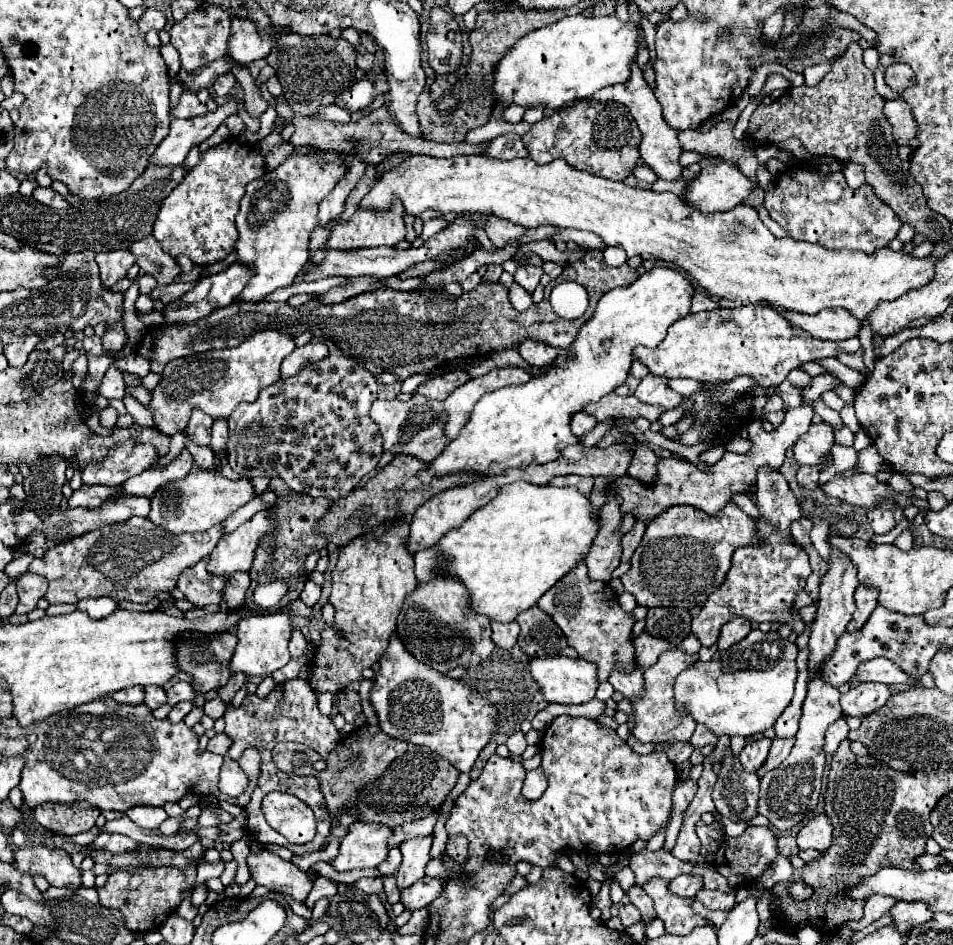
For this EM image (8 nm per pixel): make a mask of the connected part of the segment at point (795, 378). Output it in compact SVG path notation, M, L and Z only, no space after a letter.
M791 370L789 376L787 376L787 380L789 380L793 386L797 386L797 388L805 388L805 386L809 386L811 376L809 376L807 372L803 372L803 370Z

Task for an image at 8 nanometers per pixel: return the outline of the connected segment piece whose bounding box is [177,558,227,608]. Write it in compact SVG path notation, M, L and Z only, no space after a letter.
M203 558L195 566L183 570L183 574L179 574L179 580L177 580L177 588L197 608L207 606L207 604L219 604L223 586L227 582L227 578L211 576L205 566L207 566L207 558Z

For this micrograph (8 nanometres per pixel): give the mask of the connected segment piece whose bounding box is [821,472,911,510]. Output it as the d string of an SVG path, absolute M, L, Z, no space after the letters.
M857 472L857 474L849 476L849 478L845 478L841 474L835 474L827 484L821 486L821 490L827 496L845 500L845 502L861 506L865 510L877 504L877 496L893 498L901 508L911 504L911 500L905 494L895 492L891 486L887 488L887 484L879 482L873 474L865 474L865 472Z

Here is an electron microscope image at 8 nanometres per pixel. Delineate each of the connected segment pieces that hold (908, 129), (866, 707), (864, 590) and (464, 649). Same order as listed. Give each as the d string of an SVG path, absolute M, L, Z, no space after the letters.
M893 100L885 104L885 116L889 118L889 122L893 124L893 132L895 132L895 142L899 146L907 144L911 138L915 138L917 134L917 126L915 126L915 118L911 114L911 106L905 100Z
M859 684L841 696L841 708L845 716L865 718L867 714L879 710L891 696L887 684Z
M857 586L855 590L855 614L851 618L851 622L847 624L847 630L859 630L859 626L865 626L867 618L871 616L871 612L877 606L877 592L873 588L867 586Z
M435 578L429 584L419 584L411 594L397 618L397 636L419 662L449 674L453 668L471 666L485 660L495 644L491 640L491 624L487 616L475 614L469 604L467 590L455 578Z

